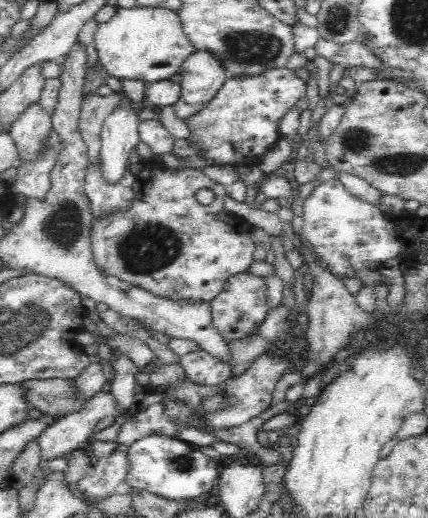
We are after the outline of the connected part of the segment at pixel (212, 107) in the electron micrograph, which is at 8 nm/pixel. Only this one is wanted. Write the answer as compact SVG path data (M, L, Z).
M286 65L273 67L269 71L263 71L259 75L245 75L239 77L226 77L225 83L219 88L214 99L205 103L205 106L194 115L187 117L187 128L191 133L187 139L191 147L203 156L203 160L209 160L213 165L251 168L270 152L281 139L279 120L294 108L295 103L305 98L306 76L304 73L296 73Z

